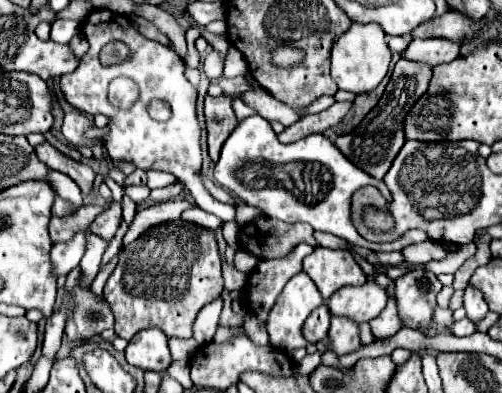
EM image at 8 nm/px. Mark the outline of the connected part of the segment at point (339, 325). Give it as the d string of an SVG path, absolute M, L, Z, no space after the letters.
M333 316L331 318L331 328L329 328L329 338L331 338L331 350L337 356L349 354L359 348L359 324L353 320L347 320L345 316Z

